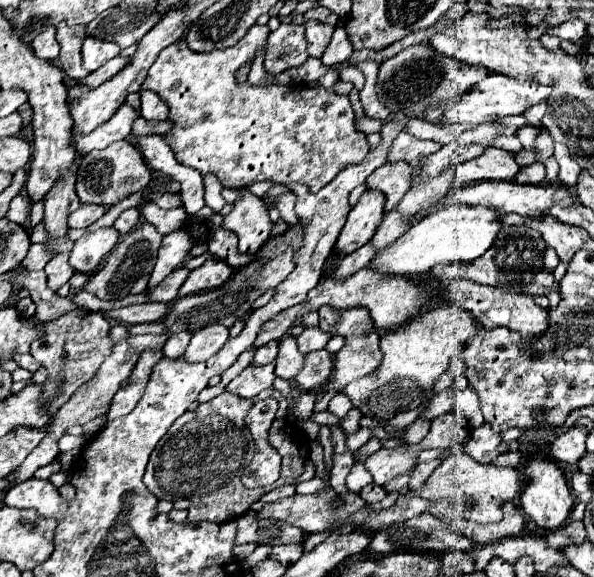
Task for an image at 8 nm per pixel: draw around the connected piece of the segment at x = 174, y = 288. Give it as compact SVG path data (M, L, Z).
M176 269L172 271L160 285L156 285L156 289L148 289L148 297L152 303L170 303L176 299L180 285L184 283L184 279L188 277L188 269Z

